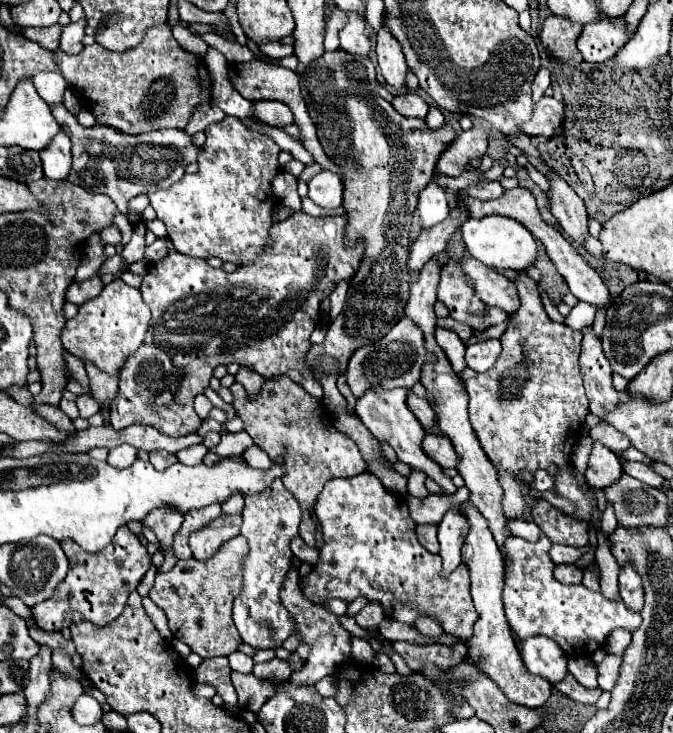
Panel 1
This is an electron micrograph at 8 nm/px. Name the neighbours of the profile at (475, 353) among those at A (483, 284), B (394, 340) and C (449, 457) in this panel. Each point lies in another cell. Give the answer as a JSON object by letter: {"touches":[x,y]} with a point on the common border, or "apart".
{"A":"apart","B":"apart","C":"apart"}

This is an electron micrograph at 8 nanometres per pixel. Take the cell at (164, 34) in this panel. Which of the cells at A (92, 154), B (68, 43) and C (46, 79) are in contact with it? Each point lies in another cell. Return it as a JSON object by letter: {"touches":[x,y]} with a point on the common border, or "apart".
{"A":{"touches":[138,133]},"B":{"touches":[70,54]},"C":{"touches":[64,78]}}

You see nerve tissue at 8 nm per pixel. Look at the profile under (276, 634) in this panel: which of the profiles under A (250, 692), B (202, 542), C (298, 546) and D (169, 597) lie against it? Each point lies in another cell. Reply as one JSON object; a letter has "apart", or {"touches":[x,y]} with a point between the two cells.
{"A":"apart","B":{"touches":[241,524]},"C":{"touches":[290,547]},"D":{"touches":[242,587]}}

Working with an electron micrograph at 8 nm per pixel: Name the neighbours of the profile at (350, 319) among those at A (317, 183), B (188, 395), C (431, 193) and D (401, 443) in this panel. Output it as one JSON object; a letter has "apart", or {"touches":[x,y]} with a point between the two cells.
{"A":{"touches":[343,190]},"B":{"touches":[352,247]},"C":{"touches":[418,194]},"D":{"touches":[366,428]}}

